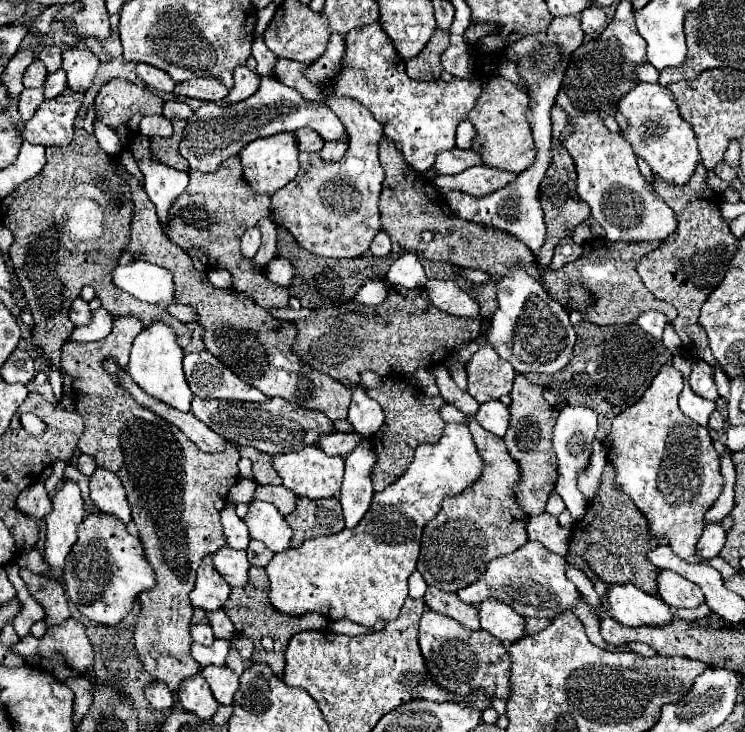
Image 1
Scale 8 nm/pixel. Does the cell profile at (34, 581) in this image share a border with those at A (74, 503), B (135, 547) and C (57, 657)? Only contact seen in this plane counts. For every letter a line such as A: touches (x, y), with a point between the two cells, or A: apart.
A: touches (50, 579)
B: touches (66, 596)
C: touches (60, 623)

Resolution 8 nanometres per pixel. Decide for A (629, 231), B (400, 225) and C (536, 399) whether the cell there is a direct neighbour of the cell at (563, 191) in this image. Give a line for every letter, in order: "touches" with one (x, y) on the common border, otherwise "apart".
A: touches (575, 178)
B: touches (536, 264)
C: apart

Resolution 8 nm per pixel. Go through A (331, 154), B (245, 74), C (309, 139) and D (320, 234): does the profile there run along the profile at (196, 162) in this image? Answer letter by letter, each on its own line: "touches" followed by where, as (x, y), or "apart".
A: touches (336, 139)
B: touches (247, 97)
C: touches (313, 130)
D: touches (338, 117)

